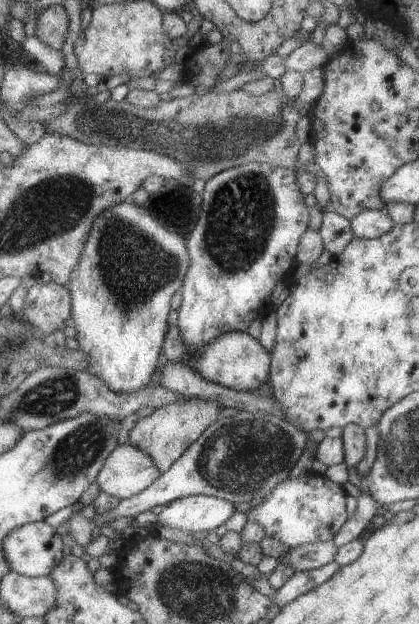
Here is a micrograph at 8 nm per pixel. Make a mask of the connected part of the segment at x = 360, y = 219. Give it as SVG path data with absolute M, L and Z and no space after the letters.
M385 207L363 210L350 220L353 236L369 240L387 234L387 231L391 230L393 225Z

